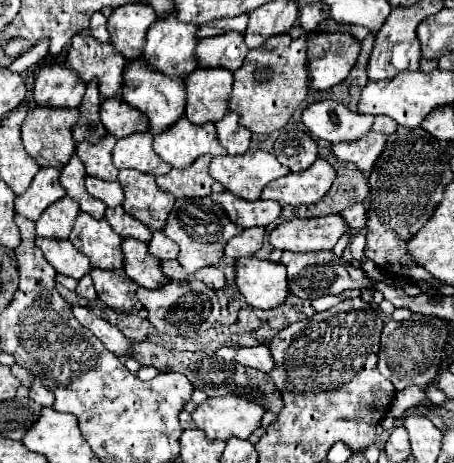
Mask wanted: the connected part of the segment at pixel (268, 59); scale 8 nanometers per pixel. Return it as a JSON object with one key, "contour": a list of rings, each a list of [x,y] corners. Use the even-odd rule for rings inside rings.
{"contour":[[[288,33],[274,35],[256,51],[248,51],[242,67],[234,71],[234,89],[230,93],[228,109],[240,115],[240,125],[252,133],[272,133],[282,129],[296,107],[308,95],[308,69],[306,69],[306,43],[292,39]]]}

